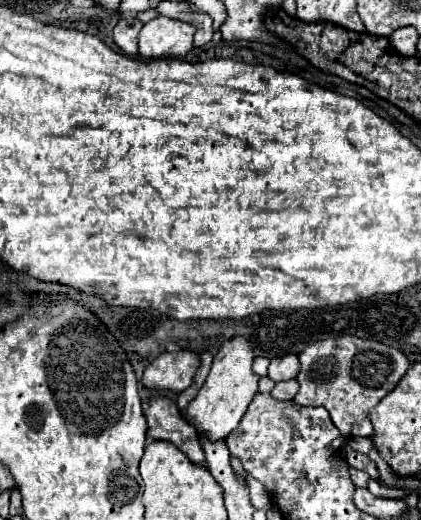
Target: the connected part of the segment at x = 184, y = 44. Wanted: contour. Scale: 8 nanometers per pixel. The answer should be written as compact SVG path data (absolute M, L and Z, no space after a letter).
M158 16L146 22L138 36L142 58L184 58L194 48L192 24Z

